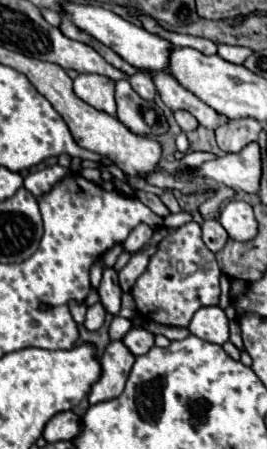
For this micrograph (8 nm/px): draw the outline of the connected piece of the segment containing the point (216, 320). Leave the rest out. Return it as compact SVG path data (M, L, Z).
M205 307L193 315L189 331L215 345L229 341L229 319L221 307Z

